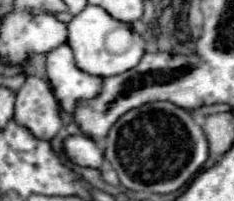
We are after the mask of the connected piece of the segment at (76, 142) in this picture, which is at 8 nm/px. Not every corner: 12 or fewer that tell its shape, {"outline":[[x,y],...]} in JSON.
{"outline":[[69,136],[65,154],[71,162],[101,168],[103,148],[89,136]]}

